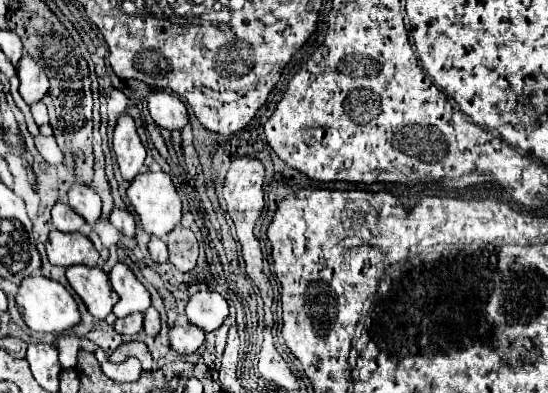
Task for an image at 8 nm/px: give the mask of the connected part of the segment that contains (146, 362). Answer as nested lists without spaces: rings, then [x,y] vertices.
[[[140,341],[124,343],[116,353],[110,355],[110,361],[122,363],[122,361],[126,361],[128,357],[136,357],[136,359],[140,359],[140,363],[142,363],[142,371],[152,371],[152,369],[154,369],[154,361],[152,361],[152,357],[150,357],[146,345],[140,343]]]

